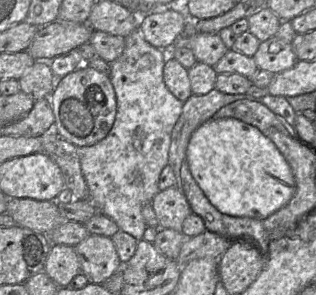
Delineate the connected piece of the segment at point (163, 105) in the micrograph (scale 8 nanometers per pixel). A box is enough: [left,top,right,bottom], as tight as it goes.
[77,28,184,241]

